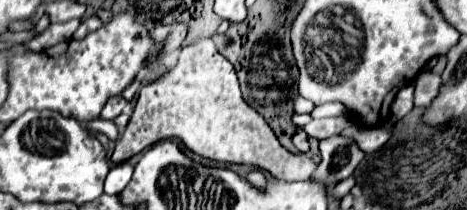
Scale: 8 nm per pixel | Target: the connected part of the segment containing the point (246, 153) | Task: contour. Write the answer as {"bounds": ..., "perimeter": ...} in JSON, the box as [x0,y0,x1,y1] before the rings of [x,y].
{"bounds":[112,39,316,181],"perimeter":[[[202,39],[182,47],[178,65],[162,79],[144,85],[138,95],[136,109],[124,135],[116,141],[112,163],[122,163],[160,139],[178,137],[200,157],[224,163],[246,163],[266,169],[272,177],[284,181],[304,181],[316,169],[306,153],[290,153],[280,145],[264,117],[242,101],[236,71],[224,59],[210,39]]]}

